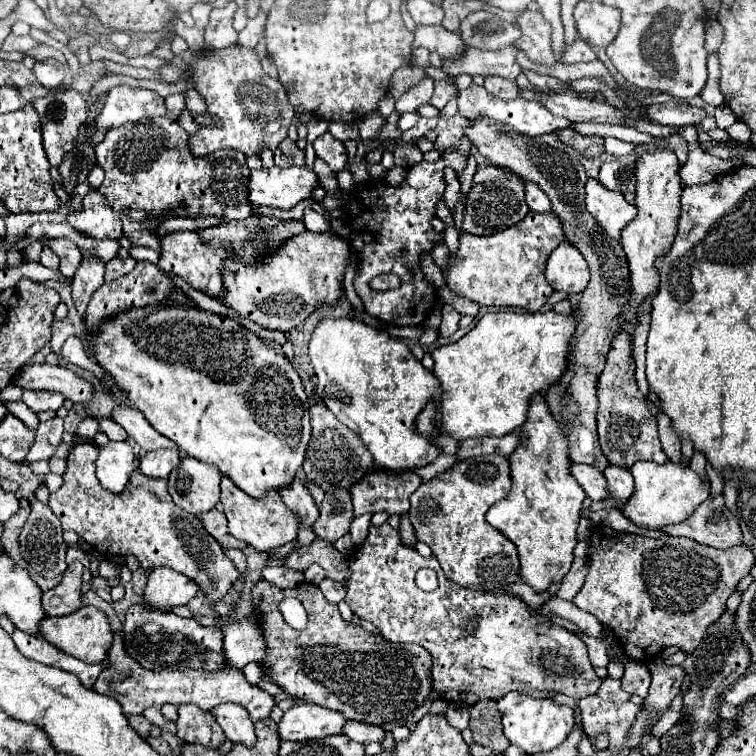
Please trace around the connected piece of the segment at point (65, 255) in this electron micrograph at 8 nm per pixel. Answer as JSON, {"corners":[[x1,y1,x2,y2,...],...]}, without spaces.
{"corners":[[49,239,45,245,51,247,53,253,59,257,59,261,61,261,59,271,65,277,73,277,75,271,77,271,77,267,79,267,79,263,81,263,81,259,83,259,83,255,75,247,75,243,71,243,67,239]]}

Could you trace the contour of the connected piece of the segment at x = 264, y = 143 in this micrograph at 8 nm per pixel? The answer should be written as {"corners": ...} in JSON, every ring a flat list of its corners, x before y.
{"corners":[[229,45,225,49,203,51,197,63,189,67,189,75,193,77,195,89,207,103,207,113,221,121,219,127,199,125,199,131,189,135,187,143,195,157,205,157,219,149,237,149,247,157,261,157,265,147,275,151,275,147,287,137,295,111,283,85,263,71,255,49]]}

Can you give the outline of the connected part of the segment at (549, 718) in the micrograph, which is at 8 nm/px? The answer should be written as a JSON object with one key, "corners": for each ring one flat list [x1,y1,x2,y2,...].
{"corners":[[507,693,497,701,499,711,501,711,501,723,503,723,503,733,509,739,511,745,521,747,527,755,535,755,541,751,551,751,557,745,561,745,569,733,573,731,575,719,573,719,573,709,571,707,561,707,555,705,551,699,533,699,523,693]]}

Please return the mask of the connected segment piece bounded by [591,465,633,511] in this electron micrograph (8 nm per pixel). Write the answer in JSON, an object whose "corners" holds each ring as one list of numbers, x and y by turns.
{"corners":[[609,465,603,471,605,479,607,479,607,497,599,503,593,503,591,509,593,511,601,511,601,509,613,509,619,503,627,501,631,497,633,491,633,475,629,469,619,467,619,465]]}

